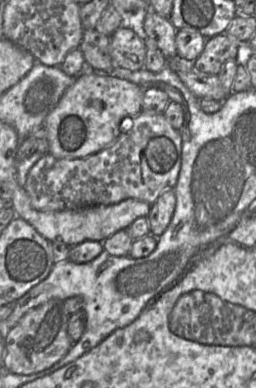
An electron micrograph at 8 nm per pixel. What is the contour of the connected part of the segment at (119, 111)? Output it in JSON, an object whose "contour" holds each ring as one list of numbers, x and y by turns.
{"contour":[[85,68,43,123,49,153,56,158,85,158,110,147,129,129,125,122,142,111,143,94,144,89,135,83]]}

